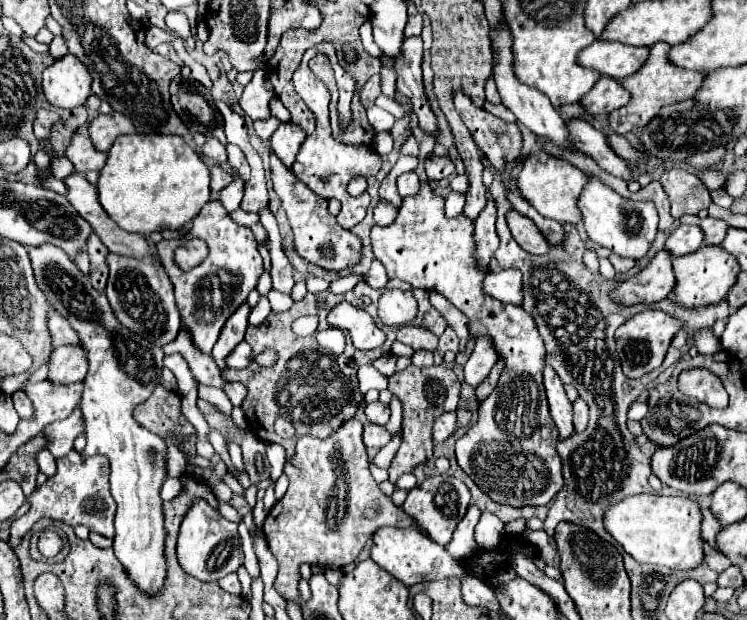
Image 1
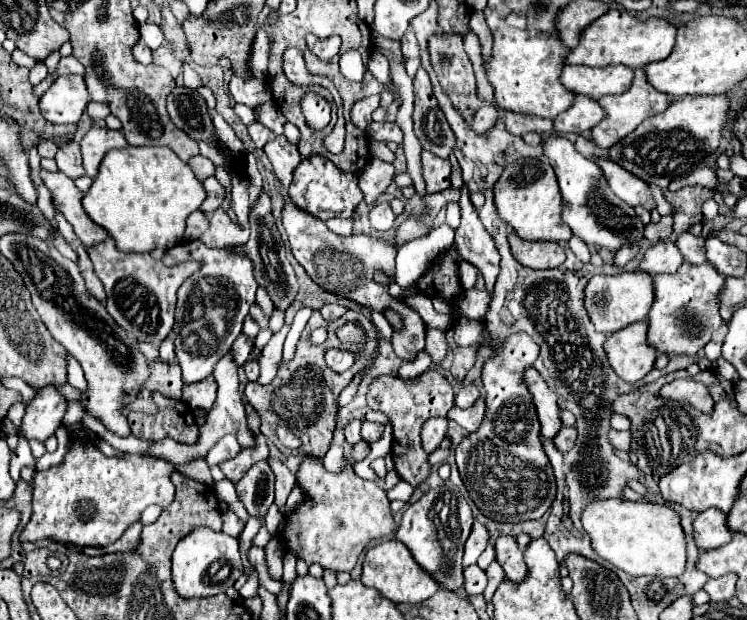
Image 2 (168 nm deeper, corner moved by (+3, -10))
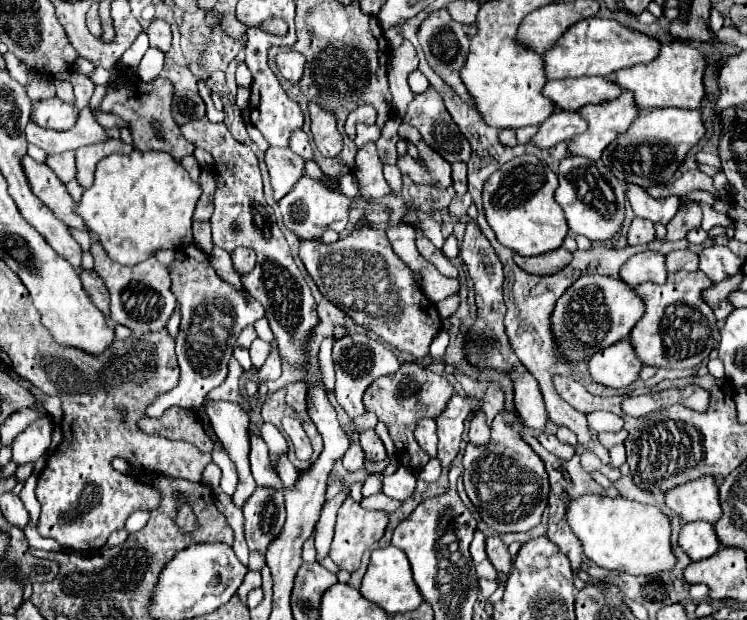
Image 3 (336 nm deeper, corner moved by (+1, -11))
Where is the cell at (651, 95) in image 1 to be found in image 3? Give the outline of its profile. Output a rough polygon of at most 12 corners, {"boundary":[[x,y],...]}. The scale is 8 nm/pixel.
{"boundary":[[625,92],[579,110],[589,128],[567,142],[573,156],[599,160],[639,116]]}

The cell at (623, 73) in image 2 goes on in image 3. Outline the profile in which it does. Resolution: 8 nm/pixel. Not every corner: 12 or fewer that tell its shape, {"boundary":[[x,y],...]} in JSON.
{"boundary":[[607,78],[553,80],[543,86],[555,108],[577,112],[615,100]]}

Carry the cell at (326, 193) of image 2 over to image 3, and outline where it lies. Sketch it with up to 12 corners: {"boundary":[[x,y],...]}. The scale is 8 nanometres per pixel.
{"boundary":[[303,176],[279,202],[299,240],[343,232],[351,198]]}

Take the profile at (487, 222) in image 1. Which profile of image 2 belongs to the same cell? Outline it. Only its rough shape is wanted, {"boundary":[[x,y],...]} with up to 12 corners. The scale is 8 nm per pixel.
{"boundary":[[459,263],[461,285],[465,289],[475,287],[477,267],[467,263]]}

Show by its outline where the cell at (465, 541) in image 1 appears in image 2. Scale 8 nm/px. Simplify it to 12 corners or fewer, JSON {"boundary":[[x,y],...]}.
{"boundary":[[479,521],[465,541],[463,567],[477,563],[485,545],[489,531]]}

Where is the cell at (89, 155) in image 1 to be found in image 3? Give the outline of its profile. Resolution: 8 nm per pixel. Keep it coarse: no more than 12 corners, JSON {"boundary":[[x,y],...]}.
{"boundary":[[75,152],[47,156],[45,164],[67,184],[75,178]]}

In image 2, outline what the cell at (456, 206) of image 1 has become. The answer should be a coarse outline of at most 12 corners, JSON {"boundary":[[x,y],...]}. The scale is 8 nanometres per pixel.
{"boundary":[[435,227],[425,239],[397,249],[395,281],[405,297],[429,263],[451,245],[453,229]]}

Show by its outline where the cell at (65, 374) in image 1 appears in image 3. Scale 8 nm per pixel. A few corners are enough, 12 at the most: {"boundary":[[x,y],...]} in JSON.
{"boundary":[[41,416],[11,444],[11,460],[21,466],[39,460],[53,434]]}

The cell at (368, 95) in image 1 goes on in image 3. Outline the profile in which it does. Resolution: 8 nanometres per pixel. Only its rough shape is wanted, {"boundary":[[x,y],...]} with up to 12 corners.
{"boundary":[[373,106],[355,108],[345,120],[345,134],[353,140],[355,126],[375,124]]}

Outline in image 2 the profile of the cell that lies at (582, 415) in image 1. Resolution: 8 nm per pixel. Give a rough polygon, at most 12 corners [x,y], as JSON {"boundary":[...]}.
{"boundary":[[561,427],[555,435],[559,451],[569,451],[575,445],[577,429]]}

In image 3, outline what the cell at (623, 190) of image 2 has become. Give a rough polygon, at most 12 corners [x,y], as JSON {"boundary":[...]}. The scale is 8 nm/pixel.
{"boundary":[[627,186],[635,216],[667,226],[679,198],[651,198],[643,188]]}

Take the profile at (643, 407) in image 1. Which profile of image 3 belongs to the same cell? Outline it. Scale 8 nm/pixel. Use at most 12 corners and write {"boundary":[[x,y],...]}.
{"boundary":[[591,412],[587,422],[595,432],[619,432],[621,416]]}

